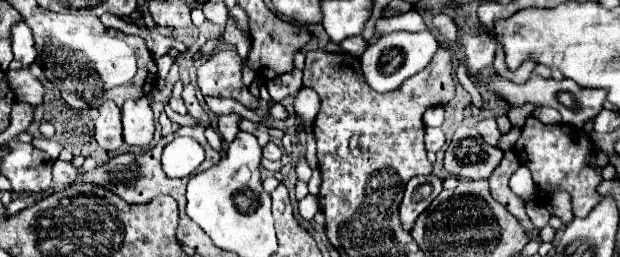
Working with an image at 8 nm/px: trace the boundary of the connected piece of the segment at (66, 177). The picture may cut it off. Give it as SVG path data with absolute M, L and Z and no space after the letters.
M56 161L52 165L52 175L54 175L54 187L62 189L62 187L68 187L70 183L74 183L74 179L78 177L78 169L66 161Z

